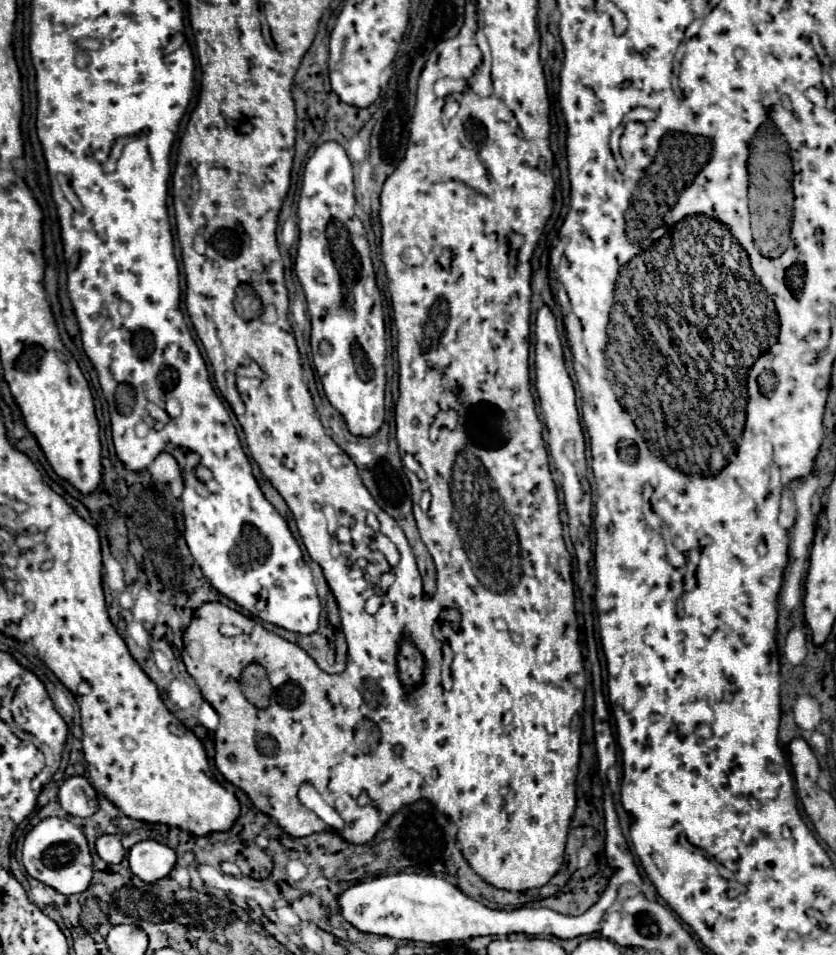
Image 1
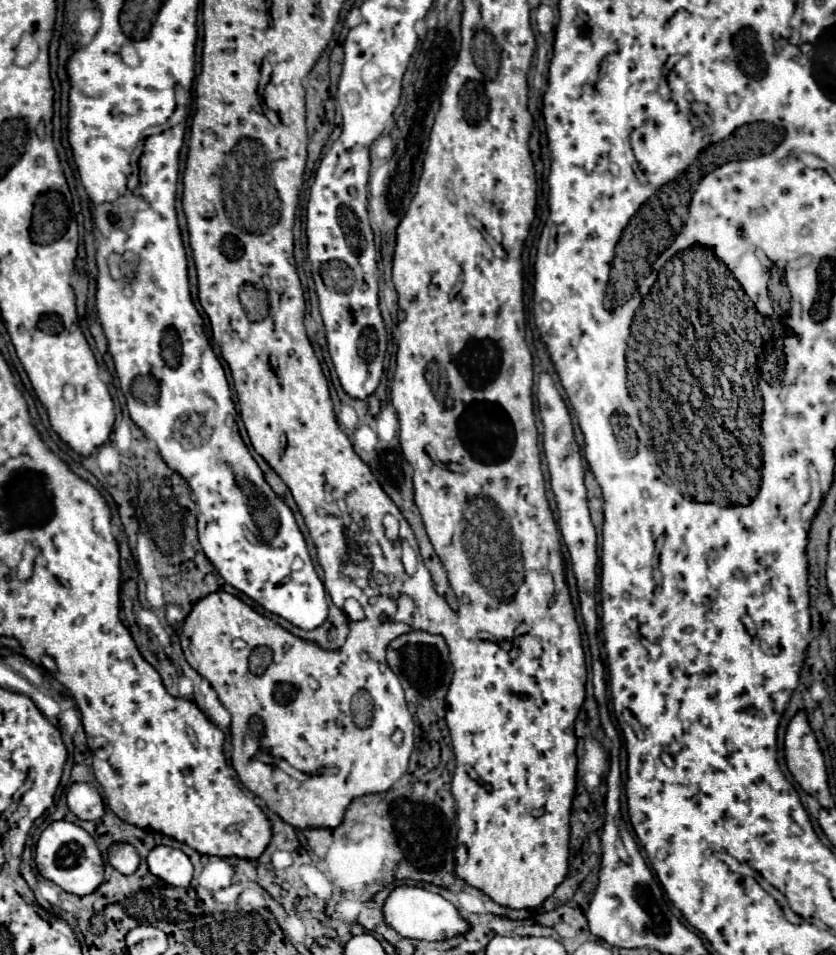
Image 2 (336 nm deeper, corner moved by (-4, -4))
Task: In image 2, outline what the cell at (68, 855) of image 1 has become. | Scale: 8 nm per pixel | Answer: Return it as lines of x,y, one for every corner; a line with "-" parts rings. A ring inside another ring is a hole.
66,820
52,822
42,832
36,844
36,866
44,878
52,880
62,890
76,896
92,894
104,880
104,862
94,838
84,828

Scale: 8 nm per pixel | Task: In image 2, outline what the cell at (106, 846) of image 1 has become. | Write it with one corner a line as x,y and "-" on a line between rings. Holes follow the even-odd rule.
112,844
108,848
108,862
122,874
132,874
136,872
140,864
140,856
134,846
130,844

